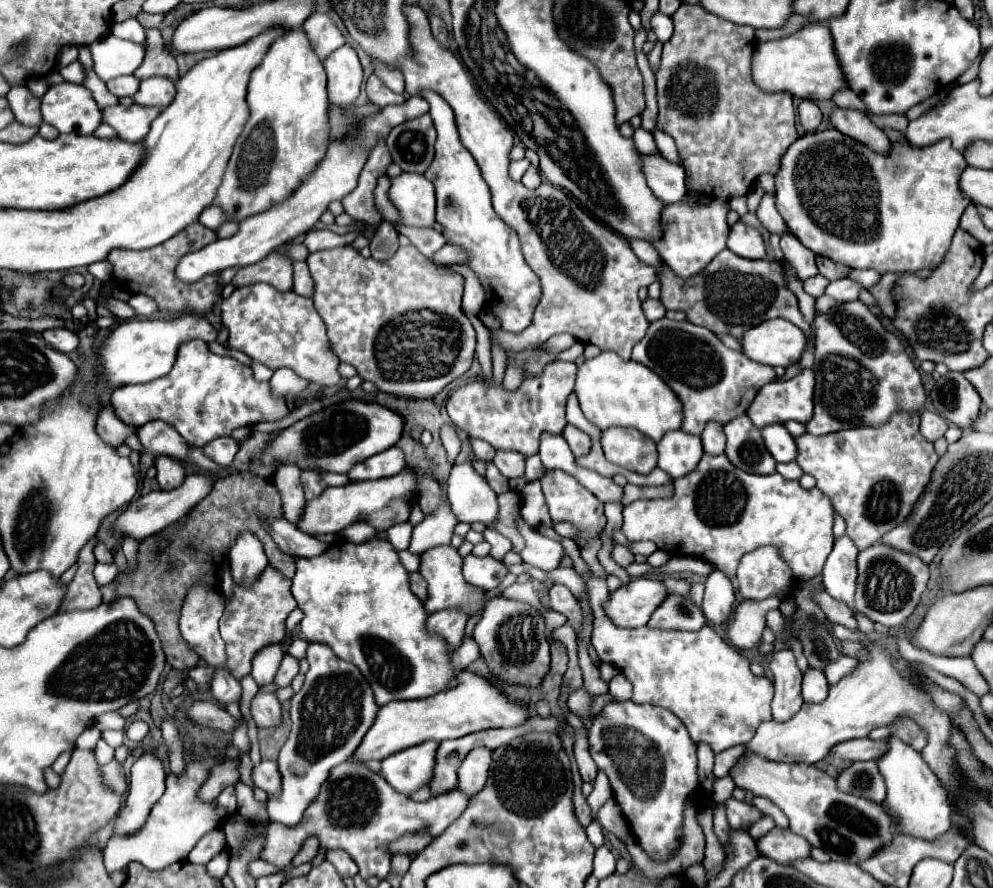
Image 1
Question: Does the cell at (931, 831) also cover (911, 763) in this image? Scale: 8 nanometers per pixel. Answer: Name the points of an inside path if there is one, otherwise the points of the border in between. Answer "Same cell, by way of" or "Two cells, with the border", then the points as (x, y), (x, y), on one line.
Same cell, by way of (928, 831), (927, 803)

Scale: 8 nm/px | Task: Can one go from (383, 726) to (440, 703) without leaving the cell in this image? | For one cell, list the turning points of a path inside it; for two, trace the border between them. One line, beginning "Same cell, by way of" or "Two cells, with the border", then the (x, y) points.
Same cell, by way of (413, 724)

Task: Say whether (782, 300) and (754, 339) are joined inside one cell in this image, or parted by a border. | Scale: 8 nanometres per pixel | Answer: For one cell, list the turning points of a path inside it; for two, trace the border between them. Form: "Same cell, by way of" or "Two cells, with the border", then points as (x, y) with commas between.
Two cells, with the border (740, 339), (743, 337), (745, 330), (750, 329), (752, 325), (758, 325), (758, 323), (765, 320), (784, 318), (803, 331), (806, 338), (806, 349)

